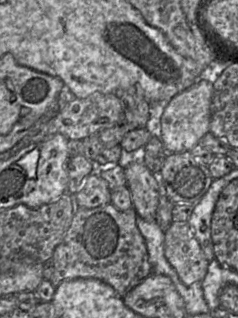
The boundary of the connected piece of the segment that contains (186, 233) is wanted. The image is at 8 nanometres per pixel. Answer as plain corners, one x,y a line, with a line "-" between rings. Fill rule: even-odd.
173,221
164,231
164,254
185,285
201,282
209,261
186,221

